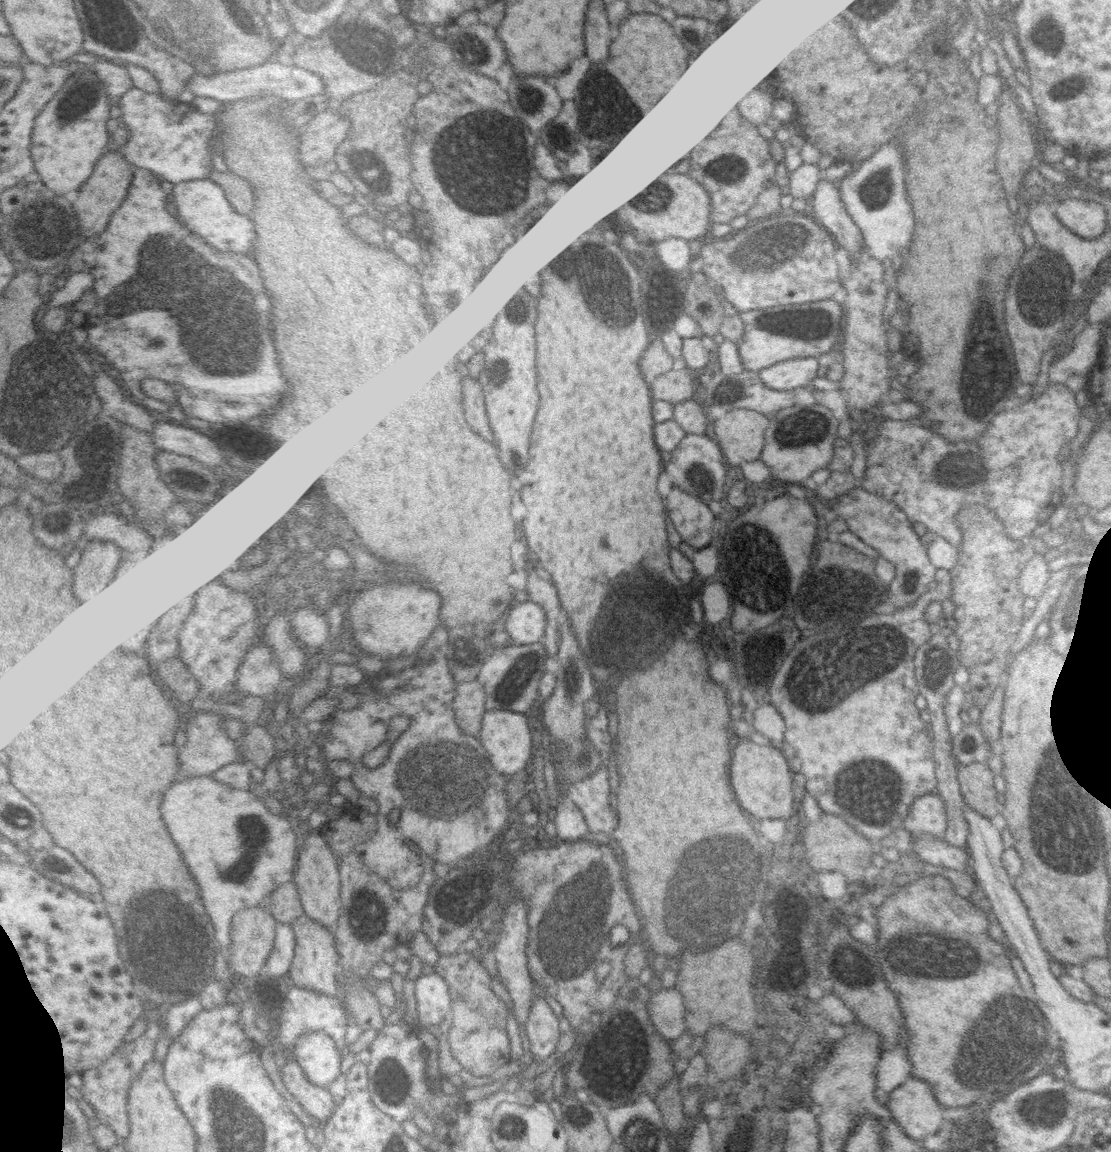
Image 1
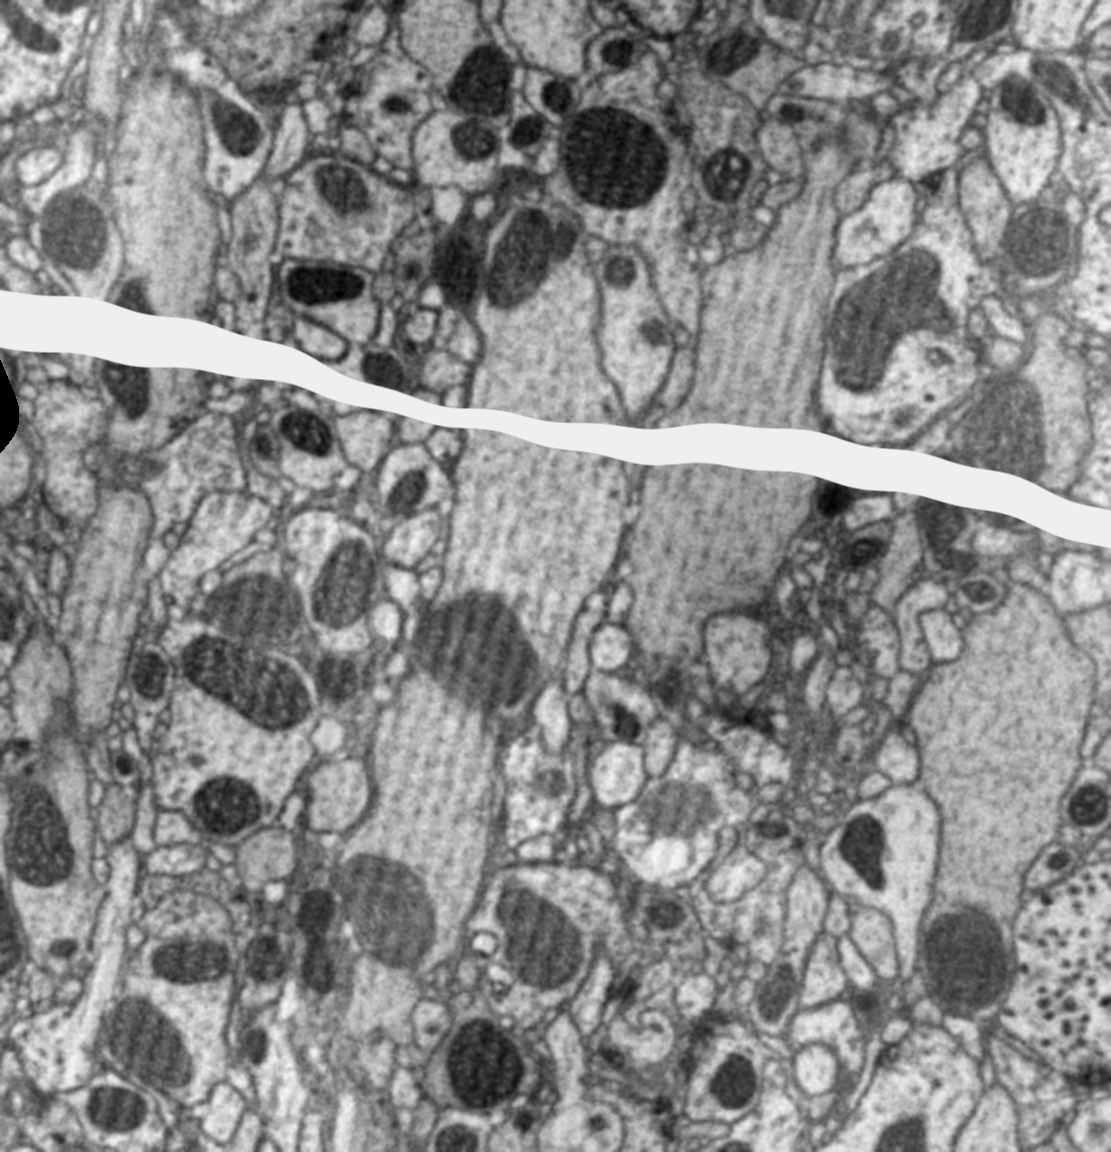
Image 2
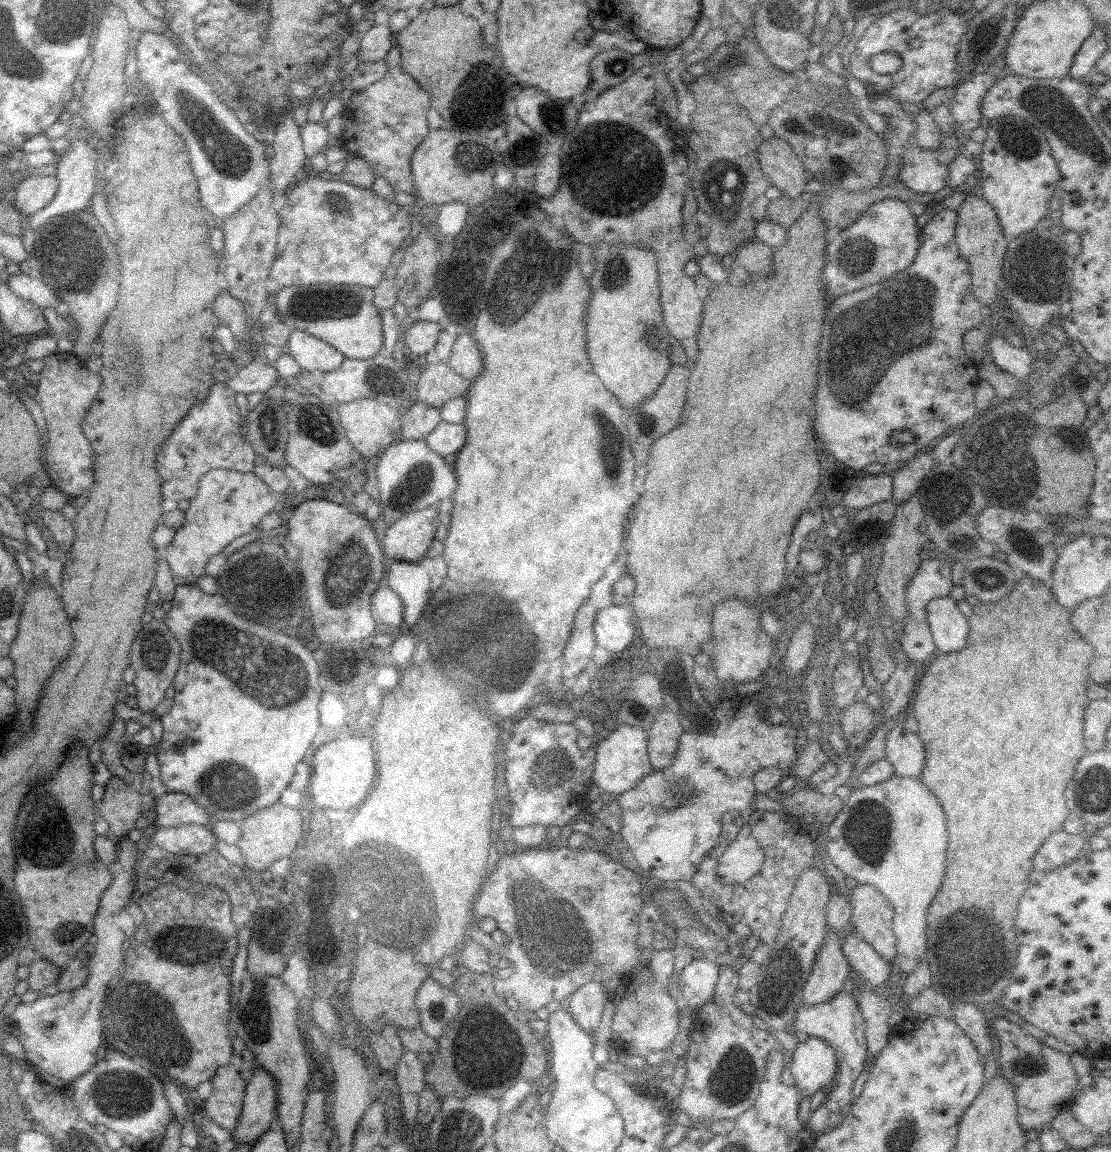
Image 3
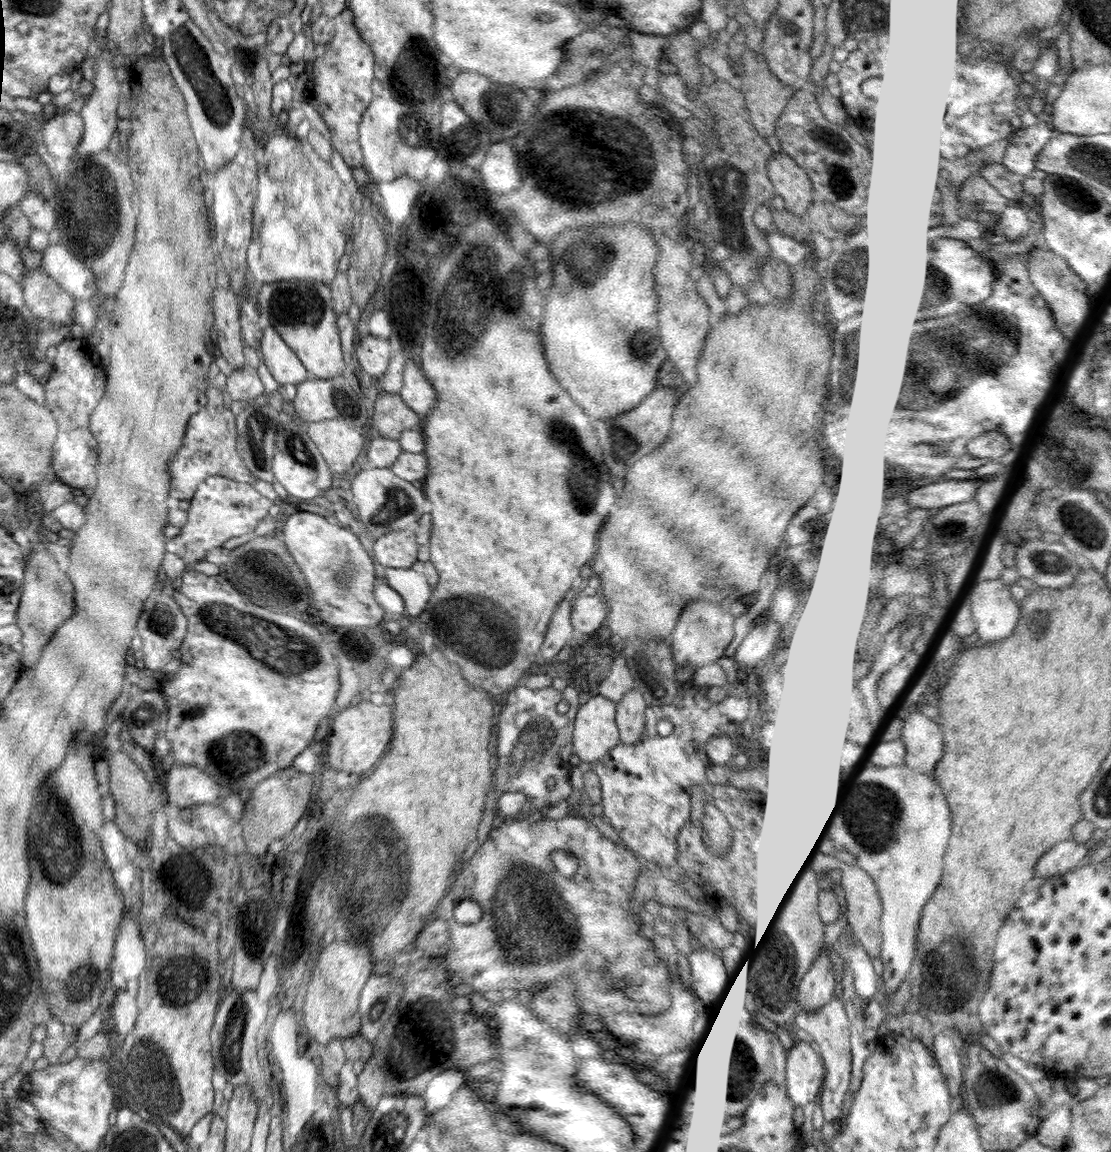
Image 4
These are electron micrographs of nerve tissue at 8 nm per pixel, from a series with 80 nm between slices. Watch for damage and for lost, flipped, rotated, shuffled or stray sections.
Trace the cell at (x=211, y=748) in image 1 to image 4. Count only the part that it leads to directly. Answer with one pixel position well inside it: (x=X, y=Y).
(x=921, y=735)

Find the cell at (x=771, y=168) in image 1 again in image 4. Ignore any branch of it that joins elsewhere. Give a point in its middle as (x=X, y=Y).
(x=338, y=82)

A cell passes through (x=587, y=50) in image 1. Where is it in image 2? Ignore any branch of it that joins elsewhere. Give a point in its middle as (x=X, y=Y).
(x=489, y=6)

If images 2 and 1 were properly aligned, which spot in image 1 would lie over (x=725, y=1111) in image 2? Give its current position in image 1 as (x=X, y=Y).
(x=403, y=1114)

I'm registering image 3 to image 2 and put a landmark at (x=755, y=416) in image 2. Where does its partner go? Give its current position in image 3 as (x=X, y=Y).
(x=752, y=435)

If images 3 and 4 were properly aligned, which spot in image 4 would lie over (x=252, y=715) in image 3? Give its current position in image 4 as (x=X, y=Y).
(x=267, y=683)

